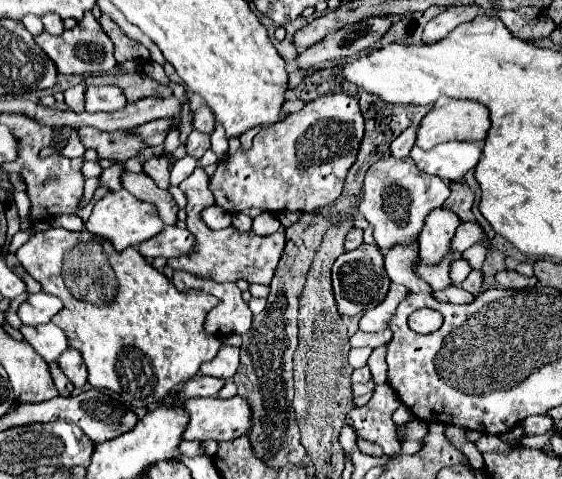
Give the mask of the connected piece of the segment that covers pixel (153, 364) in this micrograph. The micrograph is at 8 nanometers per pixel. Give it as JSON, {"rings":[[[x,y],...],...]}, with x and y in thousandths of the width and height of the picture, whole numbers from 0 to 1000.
{"rings":[[[57,491],[28,524],[28,532],[39,557],[75,595],[75,608],[93,612],[117,633],[114,645],[100,662],[93,662],[93,674],[117,695],[125,724],[146,737],[157,770],[157,800],[171,812],[210,820],[217,841],[228,850],[278,846],[317,800],[342,791],[363,754],[377,754],[395,720],[395,712],[384,699],[374,699],[363,687],[367,653],[384,637],[384,620],[349,603],[317,608],[306,595],[306,587],[292,570],[278,566],[260,545],[260,537],[253,537],[238,516],[224,516],[221,528],[214,524],[206,528],[199,507],[181,507],[174,491],[164,491],[164,499],[153,507],[60,507]]]}

